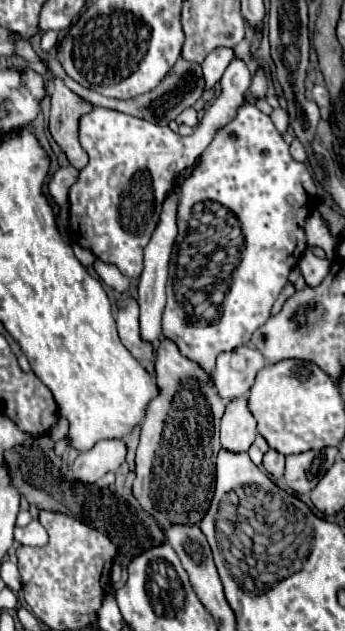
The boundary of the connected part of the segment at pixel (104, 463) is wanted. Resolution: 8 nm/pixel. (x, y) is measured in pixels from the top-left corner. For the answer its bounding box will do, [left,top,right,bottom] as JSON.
[72,440,126,484]

